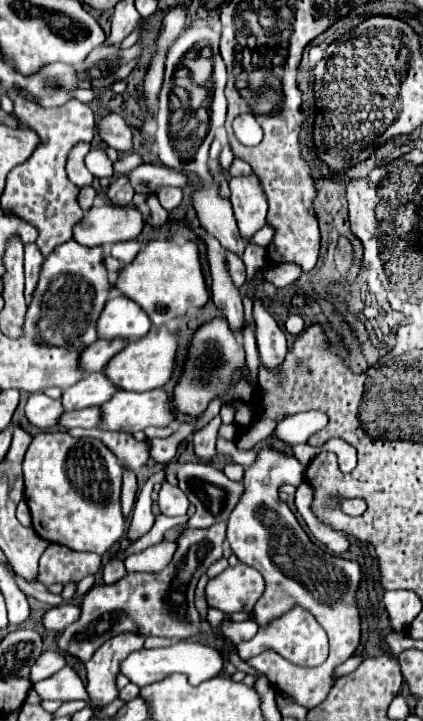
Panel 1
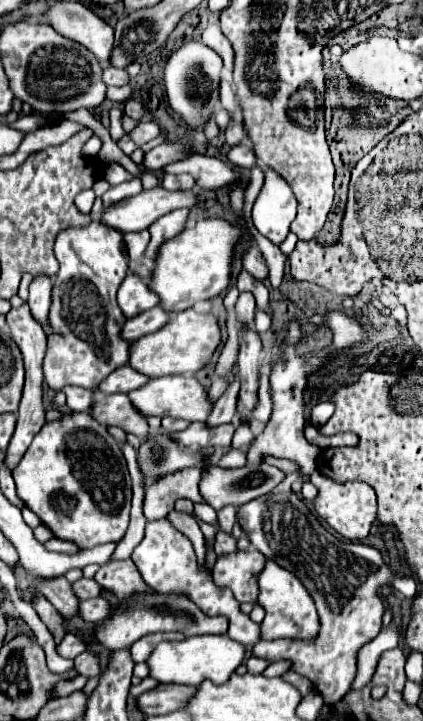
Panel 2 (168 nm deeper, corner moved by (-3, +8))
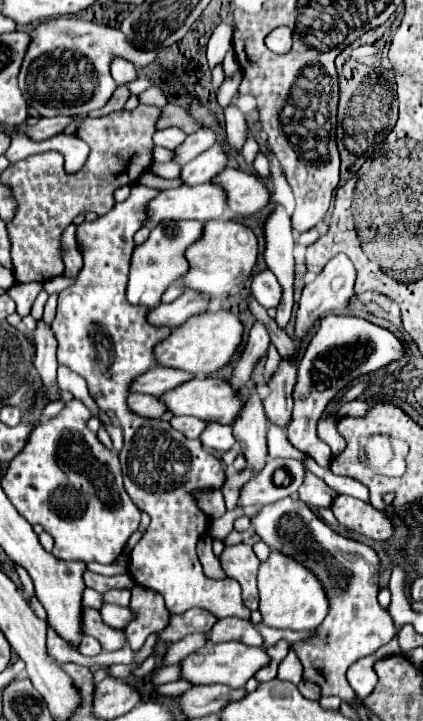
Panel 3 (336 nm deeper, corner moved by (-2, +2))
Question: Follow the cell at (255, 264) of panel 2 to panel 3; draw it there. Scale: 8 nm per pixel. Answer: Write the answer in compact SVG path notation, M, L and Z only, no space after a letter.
M263 268L259 274L255 274L251 282L251 292L255 300L265 308L275 308L281 300L281 286L269 268Z

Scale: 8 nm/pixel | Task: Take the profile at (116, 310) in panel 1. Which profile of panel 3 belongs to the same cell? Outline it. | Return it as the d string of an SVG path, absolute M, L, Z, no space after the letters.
M177 220L177 222L161 222L157 224L147 242L137 246L133 250L131 258L131 272L129 272L129 284L127 284L127 300L135 306L147 306L155 308L161 302L161 294L165 288L187 272L189 264L185 260L185 248L193 244L203 232L203 224L197 220Z

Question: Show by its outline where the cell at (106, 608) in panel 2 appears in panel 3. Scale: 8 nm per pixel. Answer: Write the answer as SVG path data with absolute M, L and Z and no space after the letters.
M103 604L99 614L105 620L105 624L109 624L111 628L125 628L129 624L129 620L133 618L129 608L115 606L115 604Z

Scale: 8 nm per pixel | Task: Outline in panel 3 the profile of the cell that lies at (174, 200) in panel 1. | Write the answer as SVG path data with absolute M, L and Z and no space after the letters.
M213 144L207 152L191 160L181 168L179 180L183 180L185 186L197 186L203 182L209 182L213 176L217 176L219 170L223 170L227 164L227 156L221 148L221 144Z

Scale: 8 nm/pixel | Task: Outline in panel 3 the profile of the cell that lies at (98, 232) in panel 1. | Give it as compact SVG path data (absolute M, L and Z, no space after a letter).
M199 184L199 186L181 186L173 190L161 190L147 204L147 220L145 226L153 226L159 222L169 220L199 220L209 222L223 216L227 208L225 192L213 184Z

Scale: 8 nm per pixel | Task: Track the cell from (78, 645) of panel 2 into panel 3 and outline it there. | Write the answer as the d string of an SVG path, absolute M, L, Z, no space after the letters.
M83 636L81 644L77 644L75 650L81 652L83 656L95 656L95 654L101 652L101 644L95 638L91 638L91 636Z

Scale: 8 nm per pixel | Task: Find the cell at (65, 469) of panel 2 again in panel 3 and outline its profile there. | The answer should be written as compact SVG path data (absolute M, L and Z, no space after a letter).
M73 398L71 402L65 404L61 414L47 422L41 422L33 430L25 450L11 460L9 470L3 476L1 484L17 512L29 524L41 524L45 532L53 536L55 558L65 562L83 560L111 564L123 552L129 536L139 528L139 508L131 502L129 494L123 488L123 472L117 454L105 448L95 432L89 432L87 428L89 416L91 412L87 410L87 406Z

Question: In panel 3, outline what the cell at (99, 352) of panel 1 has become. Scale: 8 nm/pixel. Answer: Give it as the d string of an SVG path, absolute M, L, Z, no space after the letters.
M185 290L177 300L169 302L169 304L159 304L157 308L149 310L147 314L147 322L161 328L177 328L181 326L187 318L191 318L197 312L207 310L207 298L205 294L193 292L193 290Z

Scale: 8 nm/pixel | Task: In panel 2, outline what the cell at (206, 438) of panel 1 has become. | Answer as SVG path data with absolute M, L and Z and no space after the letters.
M236 376L232 380L232 384L226 388L226 392L218 398L210 418L206 420L206 424L210 426L218 426L218 424L228 424L236 420L236 398L238 398L238 390L240 390L240 378Z

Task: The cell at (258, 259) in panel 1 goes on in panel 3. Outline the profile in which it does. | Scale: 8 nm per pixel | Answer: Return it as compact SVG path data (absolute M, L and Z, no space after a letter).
M229 104L229 108L225 110L225 134L227 134L227 144L233 152L241 152L249 134L249 128L245 124L243 114L237 110L235 104Z

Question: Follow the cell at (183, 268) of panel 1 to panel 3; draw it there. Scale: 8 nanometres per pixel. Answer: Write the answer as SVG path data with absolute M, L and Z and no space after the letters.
M211 220L205 222L201 240L185 250L185 258L189 260L189 272L183 276L183 286L207 294L209 300L217 300L251 276L257 262L257 238L241 222Z

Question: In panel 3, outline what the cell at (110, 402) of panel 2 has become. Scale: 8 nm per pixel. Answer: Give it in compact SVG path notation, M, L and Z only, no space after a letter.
M129 394L127 404L129 404L129 408L133 408L133 412L137 412L139 416L161 418L161 414L165 414L165 406L163 406L155 396L147 396L147 394Z

